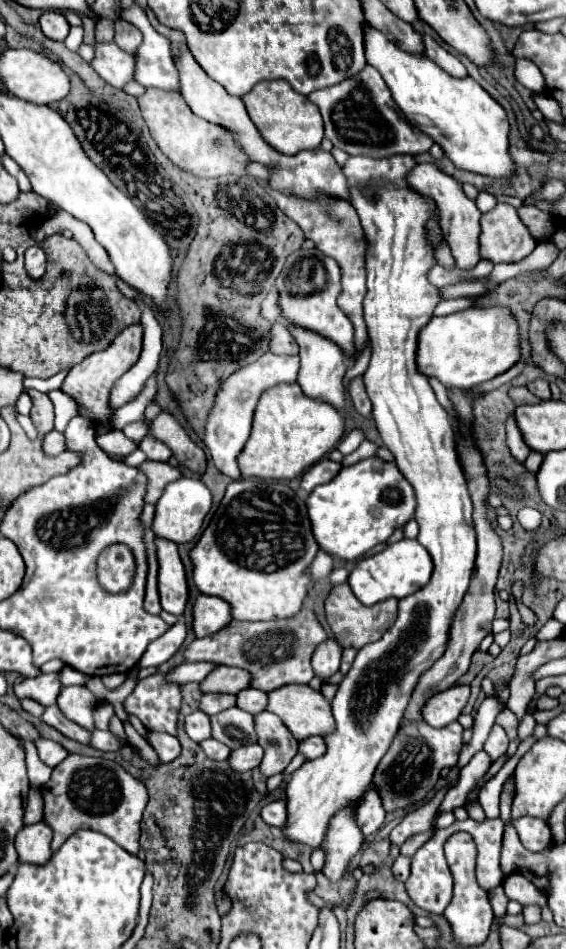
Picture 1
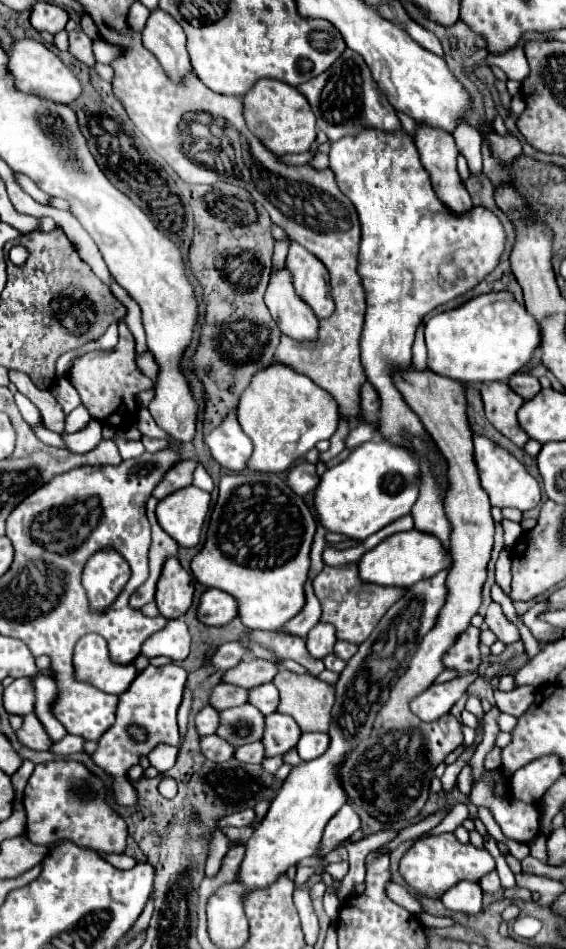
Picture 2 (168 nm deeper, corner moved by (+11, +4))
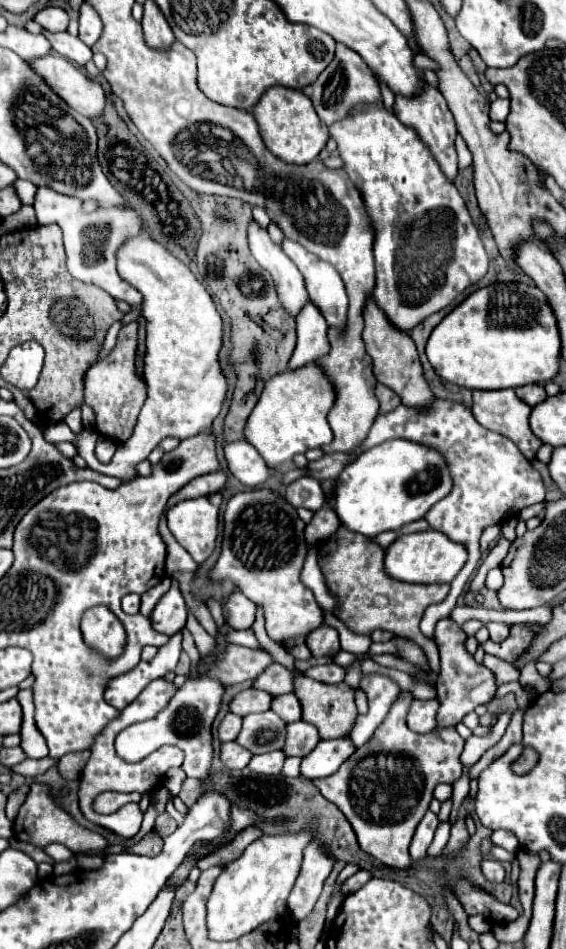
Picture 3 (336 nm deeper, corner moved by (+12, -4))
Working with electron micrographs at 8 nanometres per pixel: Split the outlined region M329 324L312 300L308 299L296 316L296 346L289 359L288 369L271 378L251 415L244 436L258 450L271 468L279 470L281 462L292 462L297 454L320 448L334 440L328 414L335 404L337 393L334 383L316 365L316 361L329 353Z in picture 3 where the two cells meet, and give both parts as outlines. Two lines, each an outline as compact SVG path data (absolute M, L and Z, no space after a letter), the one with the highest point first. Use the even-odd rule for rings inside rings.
M308 299L296 316L296 346L289 359L288 369L316 363L329 353L329 324L312 300Z
M311 363L302 368L283 371L271 378L251 415L244 436L258 450L271 468L279 470L281 462L292 462L297 454L320 448L334 440L328 414L335 404L337 393L334 383L322 367Z

